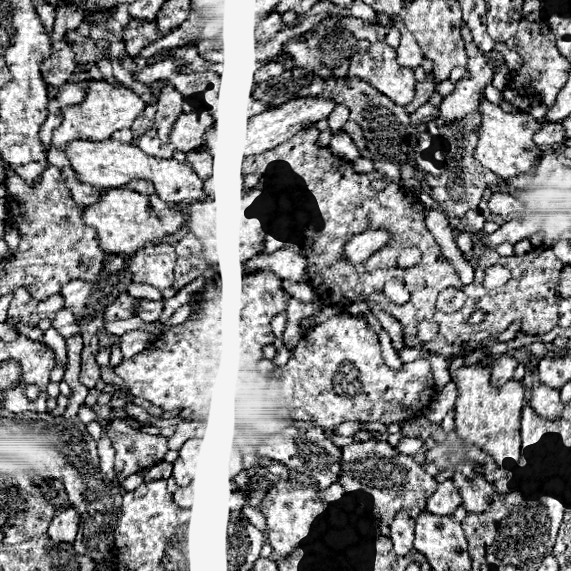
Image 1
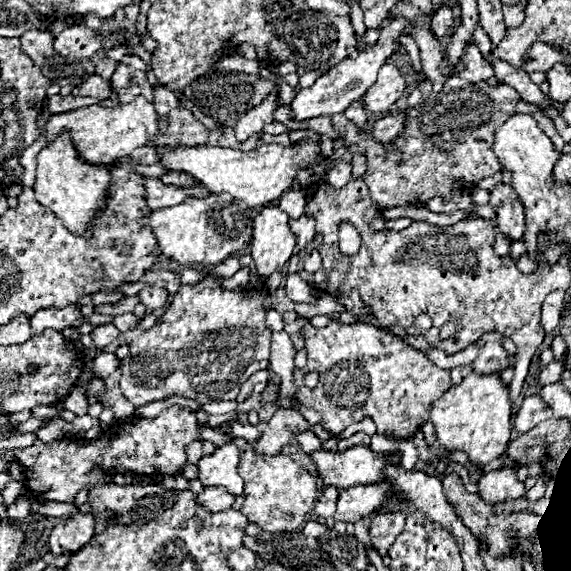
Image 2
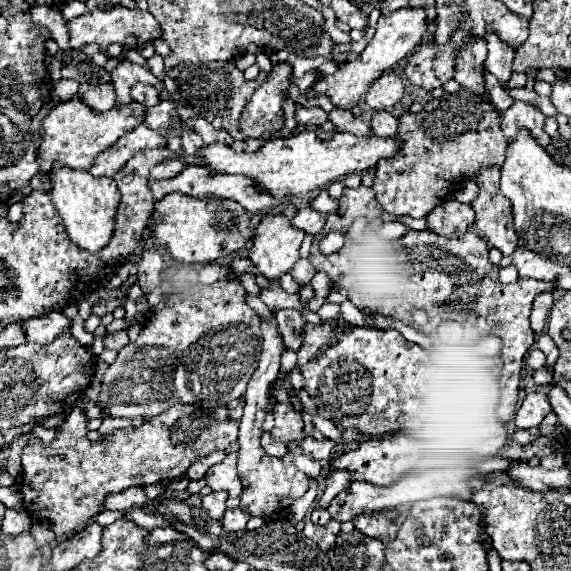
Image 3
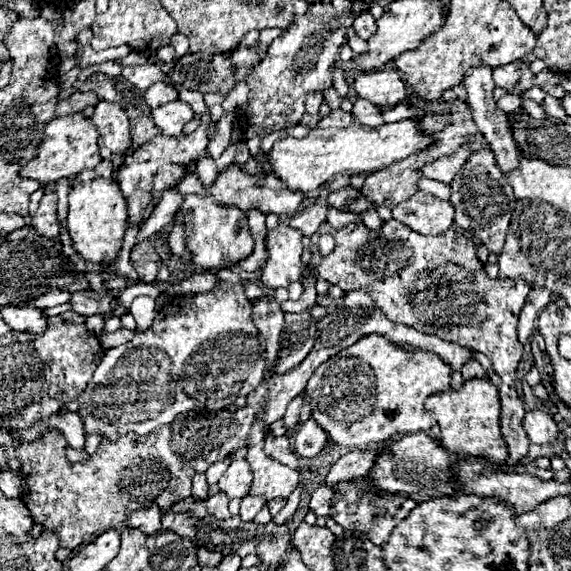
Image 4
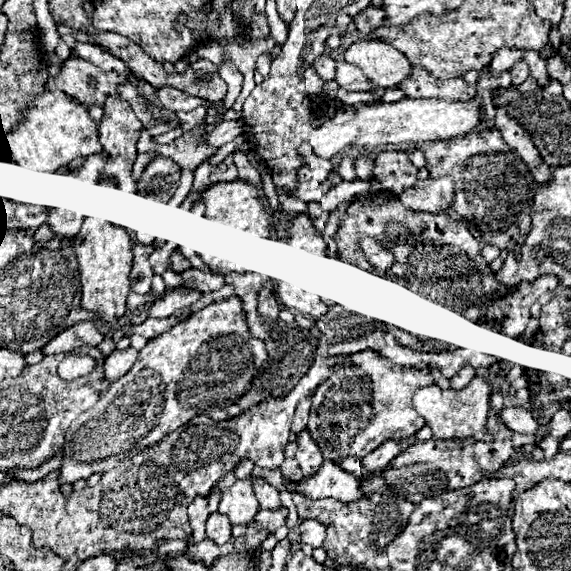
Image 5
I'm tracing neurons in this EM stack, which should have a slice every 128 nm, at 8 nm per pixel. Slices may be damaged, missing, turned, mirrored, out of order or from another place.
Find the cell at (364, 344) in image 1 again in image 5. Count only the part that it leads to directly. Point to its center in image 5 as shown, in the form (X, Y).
(360, 403)

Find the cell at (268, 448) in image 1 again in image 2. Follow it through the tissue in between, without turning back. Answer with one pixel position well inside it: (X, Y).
(360, 465)

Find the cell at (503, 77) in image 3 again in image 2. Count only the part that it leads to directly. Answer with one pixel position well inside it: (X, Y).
(490, 16)

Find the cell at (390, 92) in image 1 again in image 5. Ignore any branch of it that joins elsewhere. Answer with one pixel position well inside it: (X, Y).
(381, 63)

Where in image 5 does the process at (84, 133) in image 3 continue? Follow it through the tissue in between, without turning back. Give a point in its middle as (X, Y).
(60, 128)

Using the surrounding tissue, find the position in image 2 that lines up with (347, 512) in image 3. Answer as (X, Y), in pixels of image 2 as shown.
(352, 513)

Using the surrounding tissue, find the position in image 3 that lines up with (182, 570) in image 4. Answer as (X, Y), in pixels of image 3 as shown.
(175, 568)

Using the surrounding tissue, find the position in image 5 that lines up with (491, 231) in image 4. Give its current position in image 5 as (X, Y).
(500, 221)

